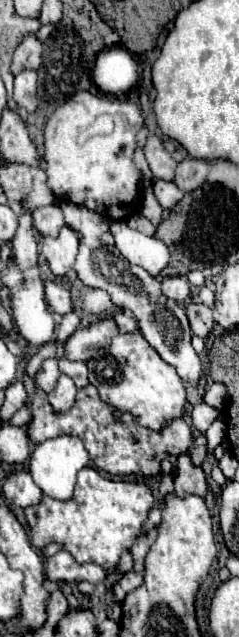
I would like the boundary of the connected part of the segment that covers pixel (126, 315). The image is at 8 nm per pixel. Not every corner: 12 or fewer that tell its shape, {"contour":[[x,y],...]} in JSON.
{"contour":[[126,310],[114,312],[118,330],[138,332],[134,316]]}

